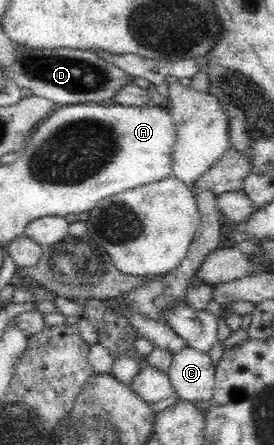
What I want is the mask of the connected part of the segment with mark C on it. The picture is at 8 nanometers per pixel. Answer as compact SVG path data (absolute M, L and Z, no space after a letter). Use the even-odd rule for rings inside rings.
M183 345L173 355L167 373L179 399L197 404L211 401L215 391L216 364L209 352Z

